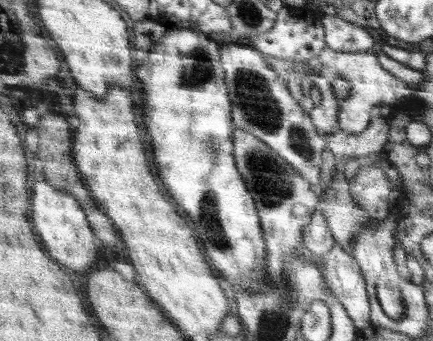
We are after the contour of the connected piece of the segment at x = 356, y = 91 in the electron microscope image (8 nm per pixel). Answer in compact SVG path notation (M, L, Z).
M324 46L318 54L317 62L331 74L332 90L341 102L338 109L338 127L352 135L362 133L370 124L373 114L388 119L392 104L407 100L413 95L414 89L381 66L375 52L342 52Z

